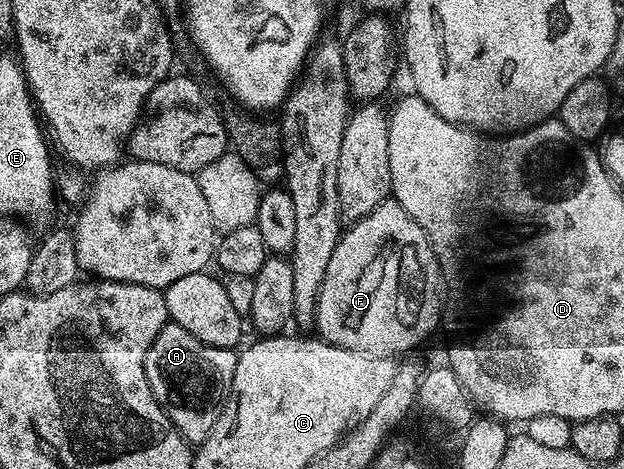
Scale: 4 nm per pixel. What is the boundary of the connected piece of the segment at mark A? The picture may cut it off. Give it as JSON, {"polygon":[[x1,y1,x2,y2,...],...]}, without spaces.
{"polygon":[[170,322,153,338,153,346,145,354,145,378,149,378,153,398,157,398,161,410,165,410,188,444,203,444,209,438,209,430,217,426,217,418,221,418,221,410,231,393,238,357,236,349,209,346,193,338,189,330]]}

